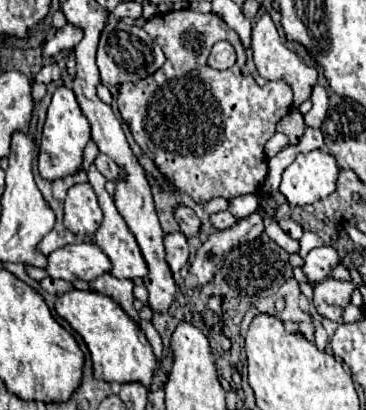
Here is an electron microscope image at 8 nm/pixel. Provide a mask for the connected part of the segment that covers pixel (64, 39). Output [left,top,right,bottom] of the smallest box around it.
[42,24,82,58]

